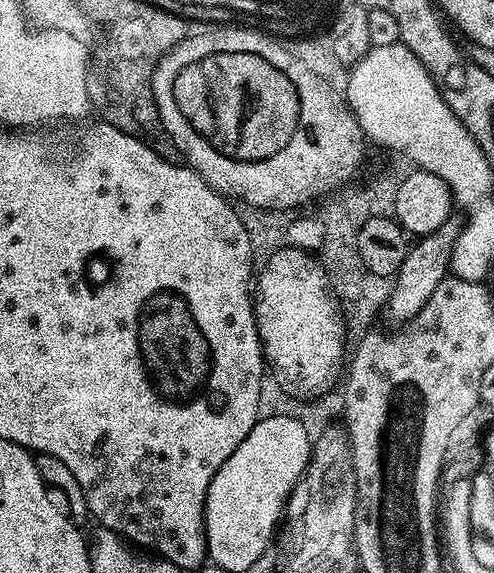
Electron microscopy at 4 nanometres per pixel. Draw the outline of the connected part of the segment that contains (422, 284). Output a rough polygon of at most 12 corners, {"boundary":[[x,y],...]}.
{"boundary":[[458,213],[409,248],[385,314],[403,325],[449,276]]}

